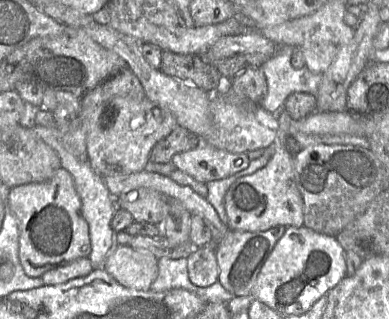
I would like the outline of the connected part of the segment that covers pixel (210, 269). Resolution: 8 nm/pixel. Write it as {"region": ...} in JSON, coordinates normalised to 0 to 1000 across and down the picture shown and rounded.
{"region":[[[530,768],[501,784],[483,809],[483,865],[509,900],[535,900],[560,881],[560,828],[553,768]]]}

